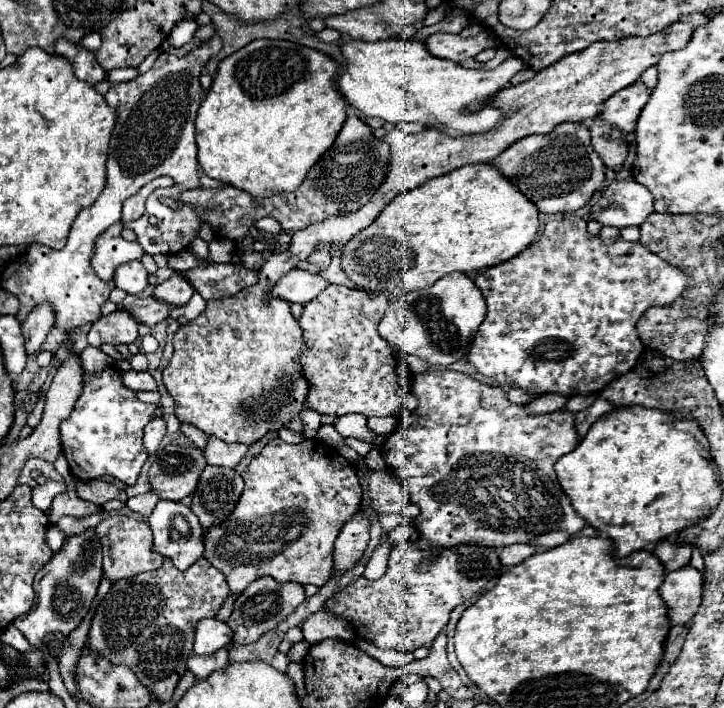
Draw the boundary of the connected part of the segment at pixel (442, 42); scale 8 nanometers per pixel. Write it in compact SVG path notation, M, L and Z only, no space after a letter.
M483 30L475 38L467 38L467 40L461 38L459 34L433 34L425 44L433 56L461 62L469 56L477 56L481 50L497 48L499 38L495 38L495 34L491 34L489 30Z

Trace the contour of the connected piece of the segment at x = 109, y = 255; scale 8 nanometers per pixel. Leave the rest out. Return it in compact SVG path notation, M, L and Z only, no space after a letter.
M121 224L111 226L111 230L105 230L103 238L99 238L99 246L95 246L91 266L103 282L113 280L117 266L131 260L141 260L145 256L145 250L137 242L127 242L121 236L121 230Z

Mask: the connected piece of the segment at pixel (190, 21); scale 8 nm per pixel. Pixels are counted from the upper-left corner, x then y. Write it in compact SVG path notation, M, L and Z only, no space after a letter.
M185 18L183 22L177 22L177 26L171 30L169 42L171 42L175 48L183 46L183 44L187 44L187 42L193 38L193 34L197 32L197 28L199 28L199 24L197 24L195 18Z

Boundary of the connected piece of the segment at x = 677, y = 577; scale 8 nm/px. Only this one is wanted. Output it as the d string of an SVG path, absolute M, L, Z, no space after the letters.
M683 566L679 570L667 572L661 584L661 598L669 608L671 624L689 624L695 610L701 604L701 572L693 566Z

